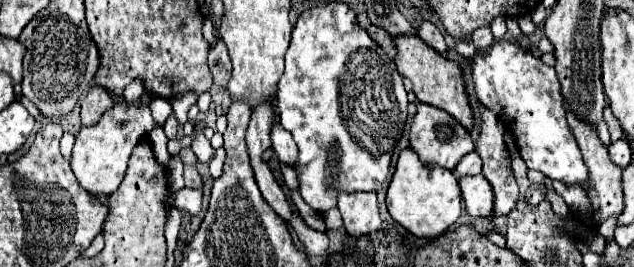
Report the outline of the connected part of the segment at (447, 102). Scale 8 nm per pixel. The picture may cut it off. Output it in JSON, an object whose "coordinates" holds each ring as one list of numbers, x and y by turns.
{"coordinates":[[404,35,404,37,396,37,394,41,398,45,398,55,394,59,396,67,404,77,412,81,412,91,418,97,418,101,448,111,456,121,462,123,466,131,470,131,474,123,474,115,472,115,470,99,466,93,466,85,462,79,462,67,456,61,434,51,418,35]]}

